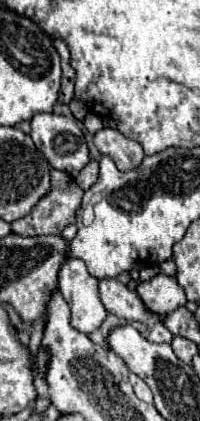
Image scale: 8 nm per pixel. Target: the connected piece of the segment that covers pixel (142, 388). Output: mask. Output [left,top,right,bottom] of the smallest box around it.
[129,375,153,403]

